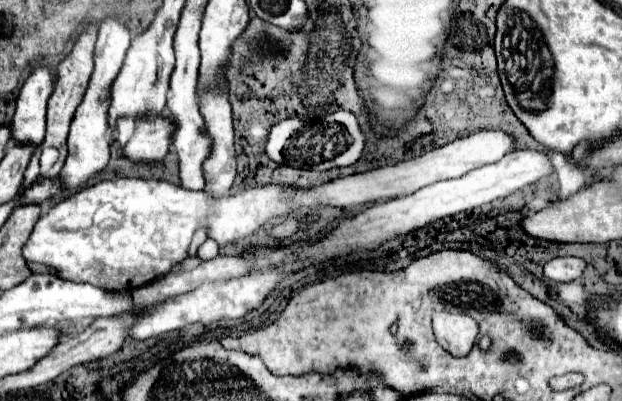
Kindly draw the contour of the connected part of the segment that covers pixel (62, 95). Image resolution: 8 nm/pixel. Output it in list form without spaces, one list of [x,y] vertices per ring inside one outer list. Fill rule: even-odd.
[[[92,21],[76,39],[72,51],[66,55],[64,61],[60,61],[58,65],[58,83],[56,83],[56,89],[52,93],[52,97],[48,99],[48,125],[46,125],[46,137],[44,137],[44,147],[54,147],[60,151],[58,155],[58,161],[54,163],[54,167],[48,171],[48,173],[40,173],[40,165],[38,165],[38,149],[34,151],[30,163],[28,163],[28,169],[24,173],[24,181],[18,189],[18,193],[24,193],[28,187],[32,187],[32,183],[36,183],[36,177],[44,177],[44,179],[56,179],[56,175],[60,173],[64,161],[66,161],[66,155],[68,155],[68,145],[66,145],[66,139],[68,139],[68,129],[70,129],[70,123],[74,119],[74,113],[78,109],[78,103],[84,99],[86,95],[86,89],[88,89],[88,83],[90,83],[90,77],[92,77],[92,69],[94,69],[94,43],[96,43],[96,35],[98,35],[98,21]]]

